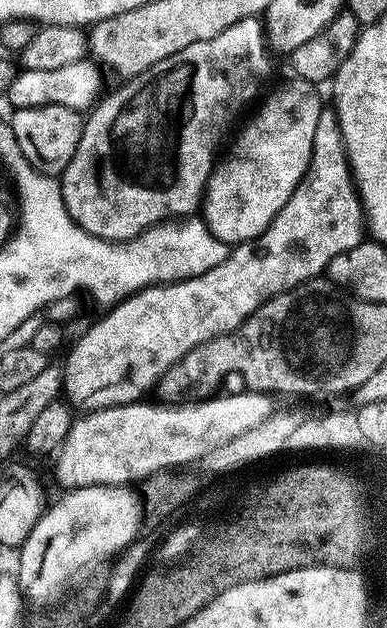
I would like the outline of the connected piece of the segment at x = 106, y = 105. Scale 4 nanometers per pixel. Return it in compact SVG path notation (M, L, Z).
M260 17L239 20L235 24L231 24L231 28L223 28L223 32L219 32L219 36L215 36L211 40L199 40L195 44L187 44L187 48L167 56L167 60L159 60L159 64L151 64L151 68L147 68L142 74L136 74L134 78L128 79L124 84L121 84L125 86L119 87L114 94L106 93L92 107L91 113L85 118L85 127L81 133L79 148L75 148L75 156L71 156L71 164L67 164L65 171L59 175L61 199L67 212L78 226L82 226L88 234L96 238L102 238L108 242L125 242L129 238L139 236L149 227L157 225L158 222L180 220L198 213L205 196L205 185L209 182L215 159L218 157L217 149L221 146L221 137L228 132L229 125L244 112L245 105L257 93L259 93L258 95L262 93L261 85L264 84L265 77L269 74L271 54L262 34L263 22Z

